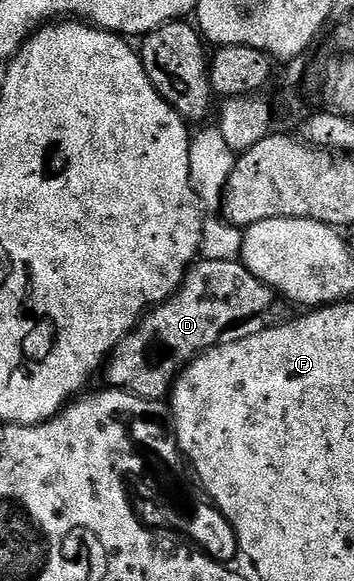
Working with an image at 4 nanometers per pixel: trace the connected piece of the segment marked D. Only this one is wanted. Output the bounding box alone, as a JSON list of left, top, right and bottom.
[106,260,272,402]

